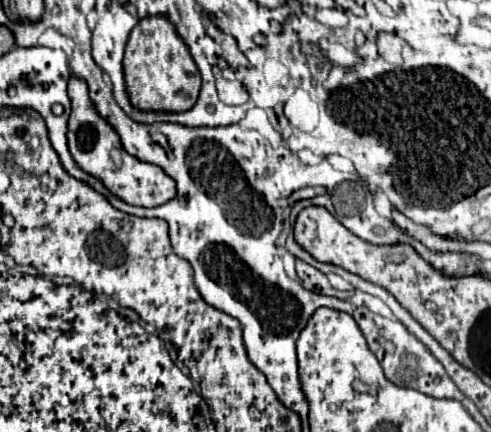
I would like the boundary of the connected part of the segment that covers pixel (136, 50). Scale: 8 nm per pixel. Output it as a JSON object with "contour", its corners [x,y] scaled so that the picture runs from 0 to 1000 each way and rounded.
{"contour":[[[295,37],[275,56],[255,106],[251,157],[259,213],[275,250],[373,259],[385,255],[405,222],[409,171],[401,148],[340,37]]]}

